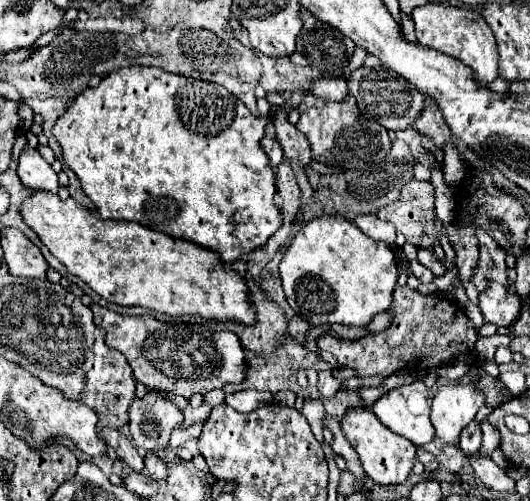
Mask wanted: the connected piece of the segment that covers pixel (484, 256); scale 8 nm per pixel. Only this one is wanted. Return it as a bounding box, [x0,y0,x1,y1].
[471,224,507,292]

